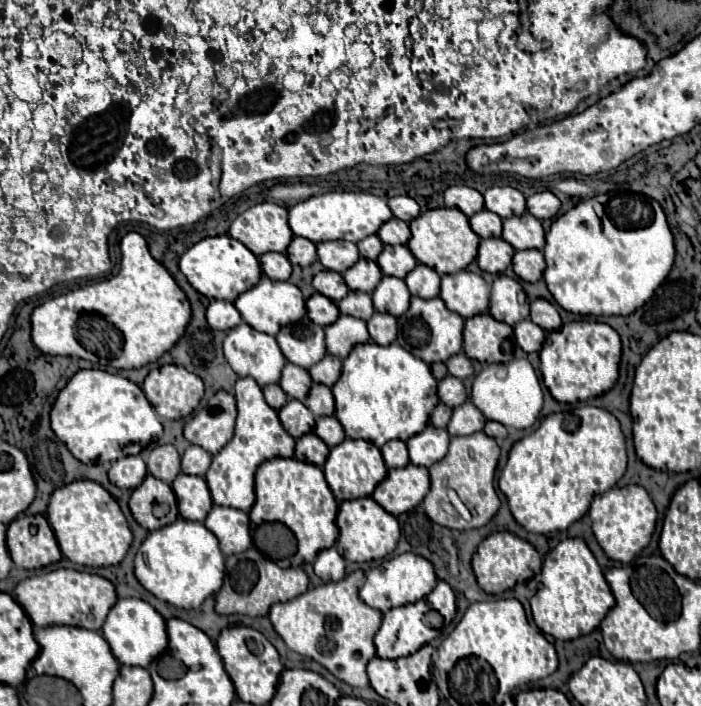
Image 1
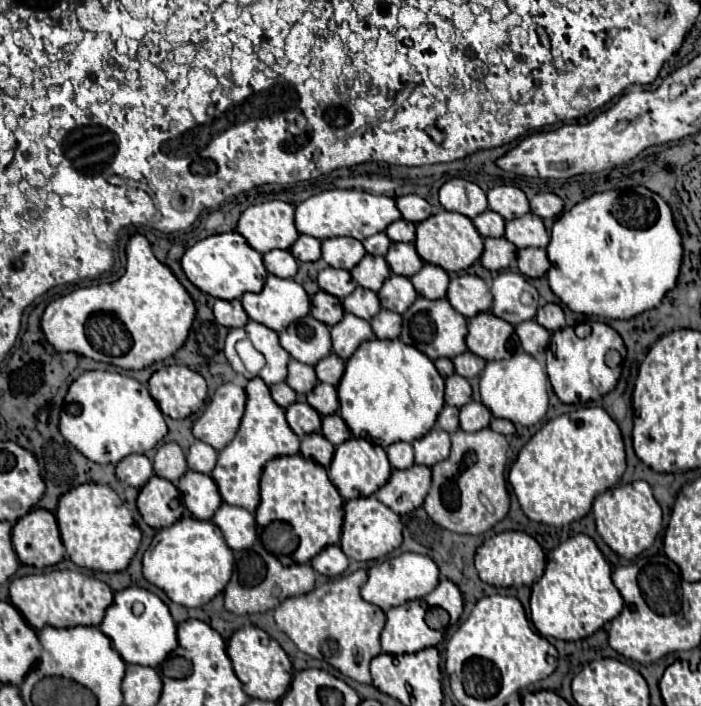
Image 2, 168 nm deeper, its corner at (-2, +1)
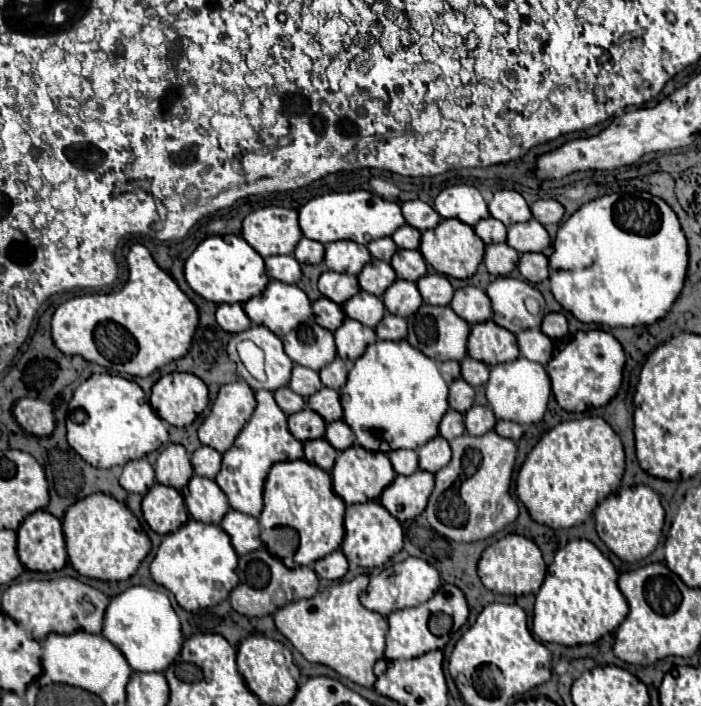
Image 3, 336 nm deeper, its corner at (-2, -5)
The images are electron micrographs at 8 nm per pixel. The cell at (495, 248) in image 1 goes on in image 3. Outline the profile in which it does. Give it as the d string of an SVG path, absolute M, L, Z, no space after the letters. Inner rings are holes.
M490 243L486 245L484 254L484 263L492 275L508 275L516 269L520 259L520 253L514 251L506 243Z

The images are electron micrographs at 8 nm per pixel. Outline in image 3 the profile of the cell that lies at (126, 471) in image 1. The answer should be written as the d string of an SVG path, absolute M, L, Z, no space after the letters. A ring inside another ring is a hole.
M134 459L124 465L120 475L120 485L130 493L146 495L146 491L154 485L154 469L146 459Z

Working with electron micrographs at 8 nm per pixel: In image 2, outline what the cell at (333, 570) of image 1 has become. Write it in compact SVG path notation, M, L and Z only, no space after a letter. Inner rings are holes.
M330 545L312 559L312 567L326 577L336 577L348 567L348 559L338 545Z

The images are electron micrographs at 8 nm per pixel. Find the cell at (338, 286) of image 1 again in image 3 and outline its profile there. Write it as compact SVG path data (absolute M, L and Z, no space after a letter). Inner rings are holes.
M326 271L326 273L322 273L322 277L318 281L318 289L322 291L324 297L342 305L360 291L360 285L354 275Z

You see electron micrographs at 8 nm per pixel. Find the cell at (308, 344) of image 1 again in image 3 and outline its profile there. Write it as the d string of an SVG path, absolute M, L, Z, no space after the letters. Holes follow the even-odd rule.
M310 319L308 323L296 327L294 331L282 337L284 351L294 363L320 371L326 363L336 359L333 334L334 331L326 331L316 321Z

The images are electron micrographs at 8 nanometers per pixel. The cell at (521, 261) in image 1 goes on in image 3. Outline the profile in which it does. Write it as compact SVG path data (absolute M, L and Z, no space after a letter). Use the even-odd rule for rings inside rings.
M524 253L520 257L518 269L524 275L524 279L528 279L530 283L540 283L550 275L548 257L544 253Z

